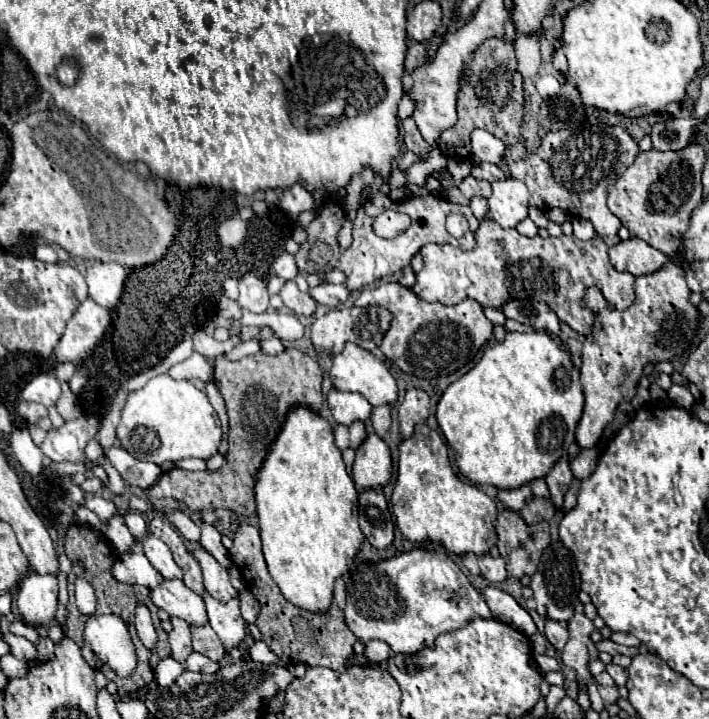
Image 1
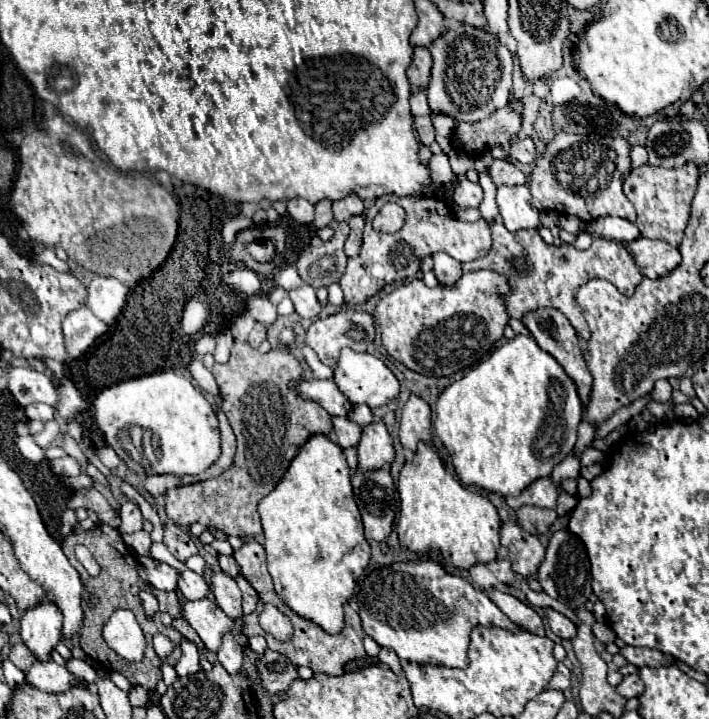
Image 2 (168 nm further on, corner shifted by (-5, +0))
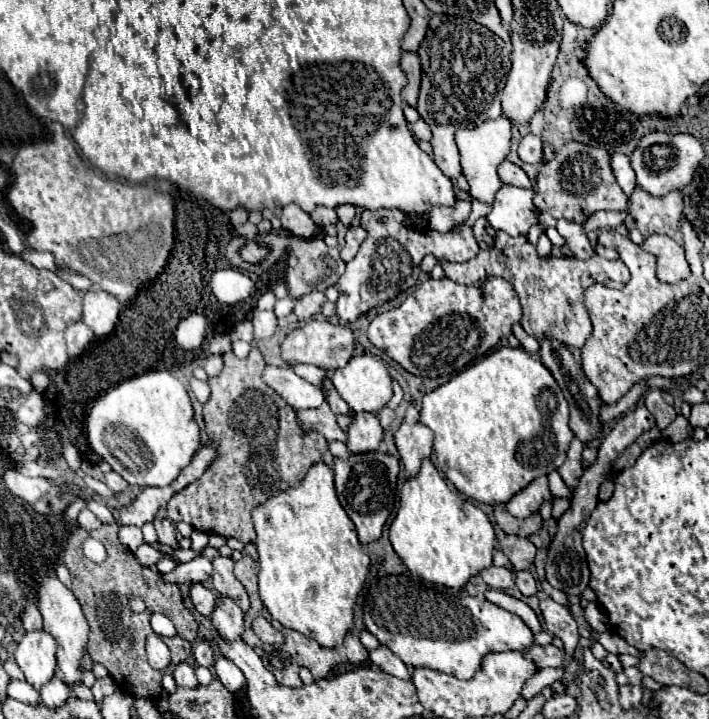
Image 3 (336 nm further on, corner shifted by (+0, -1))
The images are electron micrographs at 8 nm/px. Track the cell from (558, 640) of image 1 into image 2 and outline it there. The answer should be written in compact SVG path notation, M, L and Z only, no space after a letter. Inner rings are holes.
M545 609L545 615L547 615L547 621L549 621L549 627L551 631L561 637L561 639L573 639L575 633L577 633L577 627L561 613L553 611L553 609Z

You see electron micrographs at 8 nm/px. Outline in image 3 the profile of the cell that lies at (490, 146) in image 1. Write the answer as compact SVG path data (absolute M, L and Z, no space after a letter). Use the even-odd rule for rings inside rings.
M528 134L520 140L520 146L518 146L518 154L524 162L530 162L530 164L538 164L542 162L544 158L544 152L542 152L542 138L540 136L534 136L534 134Z

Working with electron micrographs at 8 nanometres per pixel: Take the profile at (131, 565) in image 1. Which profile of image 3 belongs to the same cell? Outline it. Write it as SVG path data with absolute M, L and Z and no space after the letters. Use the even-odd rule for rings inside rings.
M196 556L186 564L176 566L170 574L164 574L166 582L174 582L174 584L194 584L194 582L206 582L212 574L212 562L204 556Z

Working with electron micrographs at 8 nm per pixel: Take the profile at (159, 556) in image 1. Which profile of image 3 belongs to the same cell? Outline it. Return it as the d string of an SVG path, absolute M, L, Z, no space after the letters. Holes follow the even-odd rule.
M192 584L192 588L190 588L190 598L192 598L194 608L196 608L202 616L206 616L206 618L210 618L212 612L216 610L216 596L214 596L214 592L208 590L208 588L202 586L202 584Z

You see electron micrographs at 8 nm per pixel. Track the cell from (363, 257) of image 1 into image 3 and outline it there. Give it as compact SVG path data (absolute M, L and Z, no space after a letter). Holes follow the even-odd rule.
M364 210L360 226L368 236L362 242L358 254L346 264L346 272L336 284L340 292L336 314L342 322L354 322L368 310L382 306L400 292L412 288L418 282L420 262L426 254L436 256L440 262L468 262L480 252L470 226L458 234L440 234L434 230L420 232L416 228L408 228L406 214L400 210Z

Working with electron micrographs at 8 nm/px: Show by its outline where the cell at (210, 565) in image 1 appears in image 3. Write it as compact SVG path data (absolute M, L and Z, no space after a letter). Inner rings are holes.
M222 598L210 620L224 640L240 640L244 632L244 612L240 610L240 606L236 606L236 602L232 602L230 598Z

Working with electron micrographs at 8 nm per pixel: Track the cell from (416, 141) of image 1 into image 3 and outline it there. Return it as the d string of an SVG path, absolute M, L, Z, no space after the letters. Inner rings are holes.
M422 118L416 124L412 124L412 134L416 136L416 140L430 140L430 136L432 136L430 126Z

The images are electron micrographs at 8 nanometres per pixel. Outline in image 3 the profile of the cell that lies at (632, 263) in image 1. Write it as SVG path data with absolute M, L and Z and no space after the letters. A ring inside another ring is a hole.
M652 234L644 240L642 248L658 258L658 278L662 282L680 282L690 276L684 246L672 240L670 236Z

